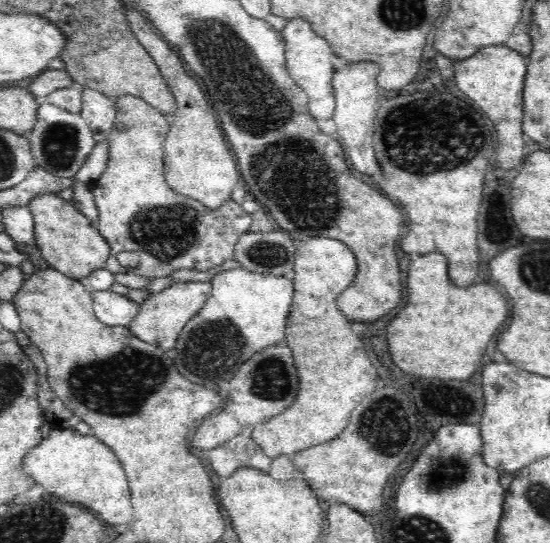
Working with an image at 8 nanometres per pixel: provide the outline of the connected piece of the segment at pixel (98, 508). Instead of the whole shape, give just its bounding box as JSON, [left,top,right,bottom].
[22,428,133,525]

